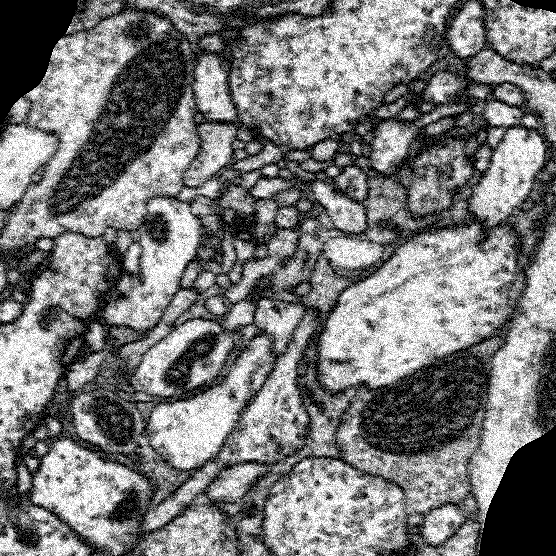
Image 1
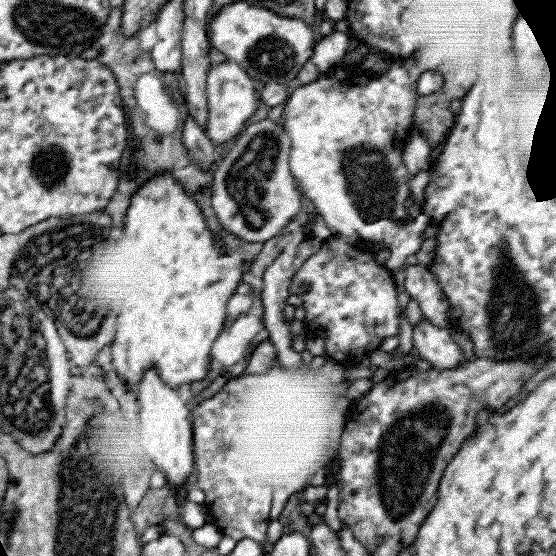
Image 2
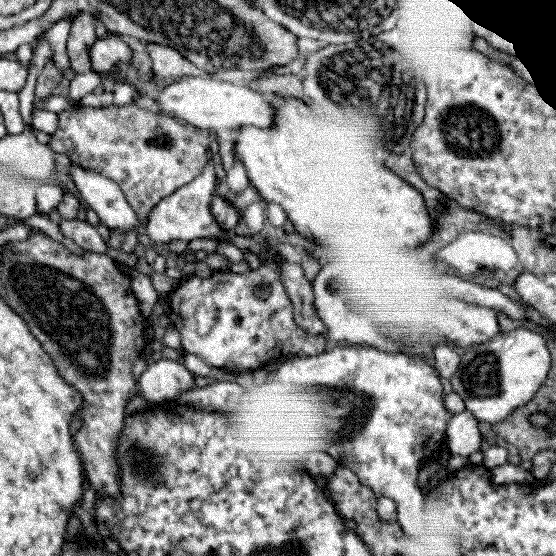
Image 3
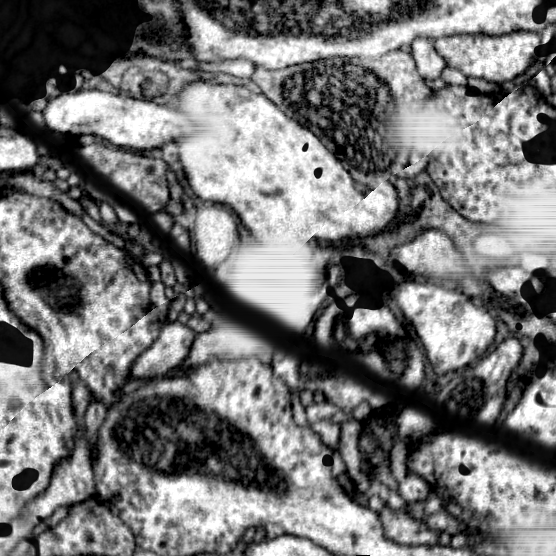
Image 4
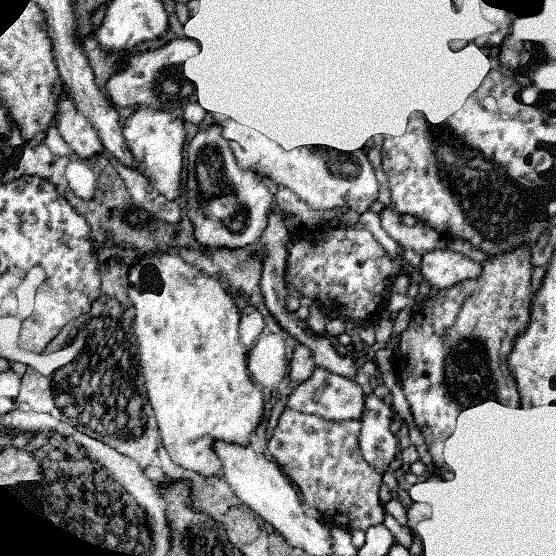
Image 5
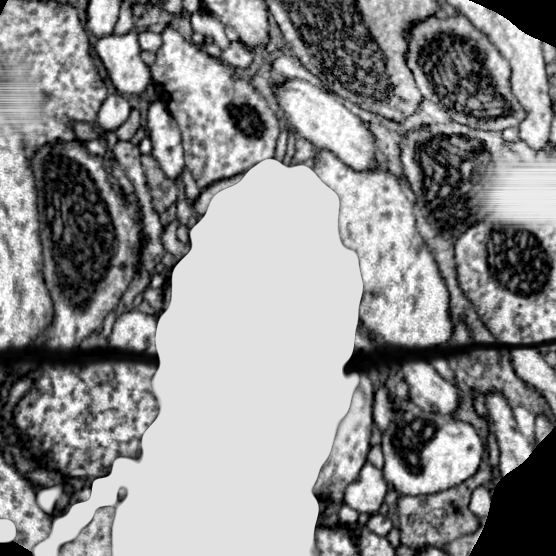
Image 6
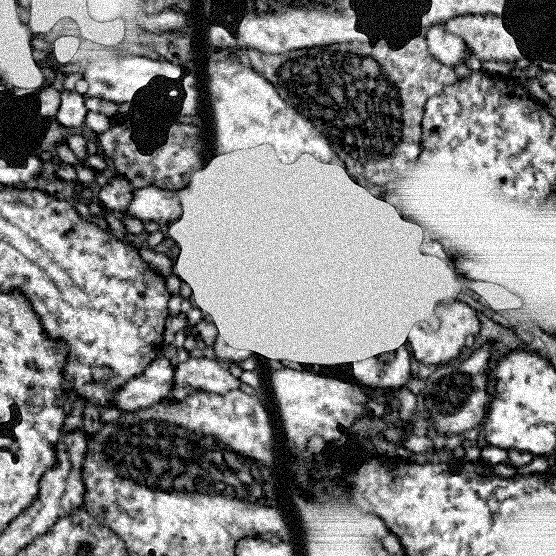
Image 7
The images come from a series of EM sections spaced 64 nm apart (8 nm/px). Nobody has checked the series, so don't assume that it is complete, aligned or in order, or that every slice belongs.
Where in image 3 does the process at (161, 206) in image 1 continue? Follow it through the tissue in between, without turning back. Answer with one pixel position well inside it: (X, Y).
(389, 414)

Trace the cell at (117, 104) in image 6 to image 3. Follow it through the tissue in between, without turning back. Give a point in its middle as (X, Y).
(48, 197)

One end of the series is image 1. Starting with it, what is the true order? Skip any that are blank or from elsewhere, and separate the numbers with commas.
1, 7, 4, 5, 2, 3, 6

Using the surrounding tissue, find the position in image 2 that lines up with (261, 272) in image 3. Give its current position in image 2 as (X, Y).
(291, 294)

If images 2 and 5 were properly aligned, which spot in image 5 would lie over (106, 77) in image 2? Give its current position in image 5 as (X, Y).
(37, 185)

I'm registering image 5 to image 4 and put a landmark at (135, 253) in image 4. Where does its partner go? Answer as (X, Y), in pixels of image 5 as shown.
(392, 370)

